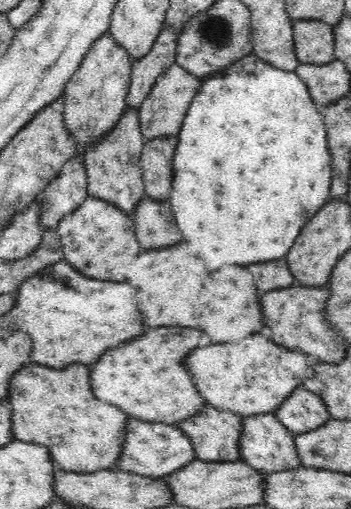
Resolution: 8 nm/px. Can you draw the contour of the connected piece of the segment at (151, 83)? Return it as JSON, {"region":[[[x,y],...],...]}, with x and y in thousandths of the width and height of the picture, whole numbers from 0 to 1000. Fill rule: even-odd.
{"region":[[[467,45],[425,104],[376,122],[376,145],[359,208],[396,218],[413,191],[442,171],[447,151],[496,126],[504,71],[481,47]]]}

